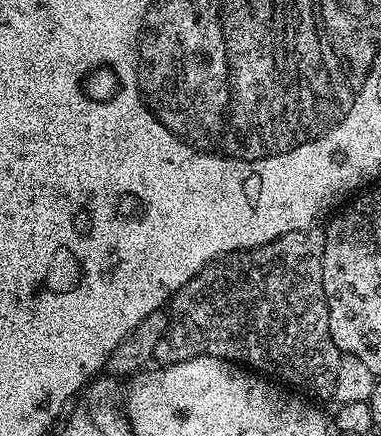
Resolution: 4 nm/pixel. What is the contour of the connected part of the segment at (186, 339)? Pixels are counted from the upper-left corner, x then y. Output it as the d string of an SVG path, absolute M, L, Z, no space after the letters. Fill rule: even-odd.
M311 226L304 230L289 232L280 238L276 238L272 242L261 244L255 248L246 248L242 252L229 252L227 256L222 256L218 260L214 260L206 265L204 270L200 270L200 274L196 274L192 277L192 279L169 301L168 315L170 317L170 325L164 334L164 338L160 338L160 342L156 346L154 360L157 361L159 365L163 365L175 364L176 362L188 362L188 358L215 356L221 360L233 360L235 364L243 365L259 374L265 374L267 377L281 382L291 389L301 390L303 393L311 392L311 394L306 393L311 397L329 397L336 386L336 366L340 366L340 358L343 353L338 351L336 342L332 342L332 334L328 330L328 302L324 294L325 241L325 231L323 231L321 227Z

